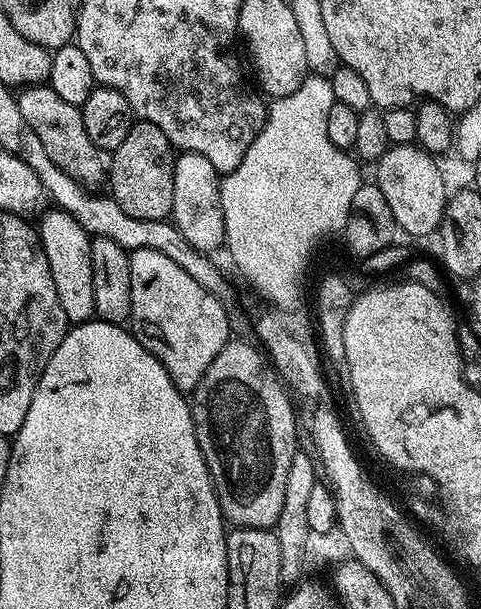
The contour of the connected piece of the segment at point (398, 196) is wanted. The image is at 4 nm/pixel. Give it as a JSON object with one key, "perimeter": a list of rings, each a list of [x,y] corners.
{"perimeter":[[[416,144],[406,146],[389,145],[388,151],[374,164],[376,178],[374,185],[386,196],[386,204],[390,204],[390,212],[394,212],[394,220],[401,231],[408,234],[428,234],[439,227],[440,221],[444,219],[444,178],[436,167],[437,159]]]}

